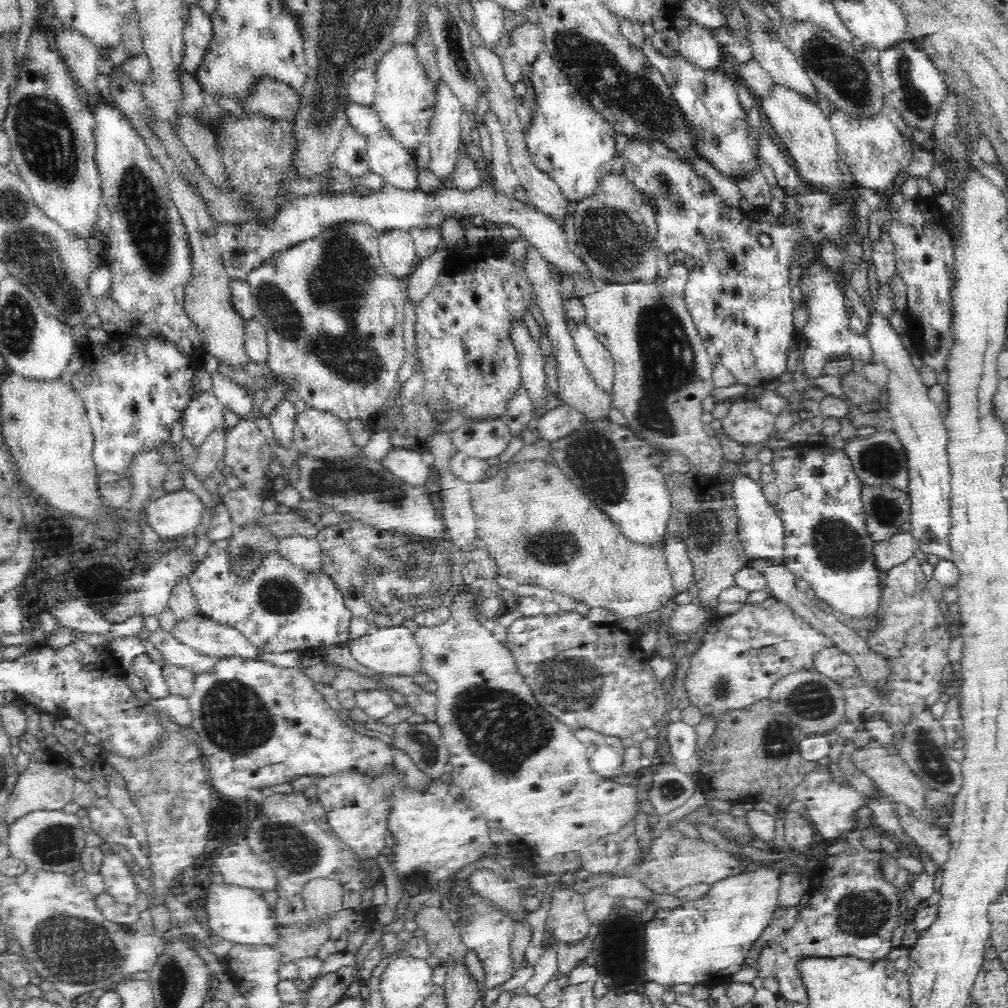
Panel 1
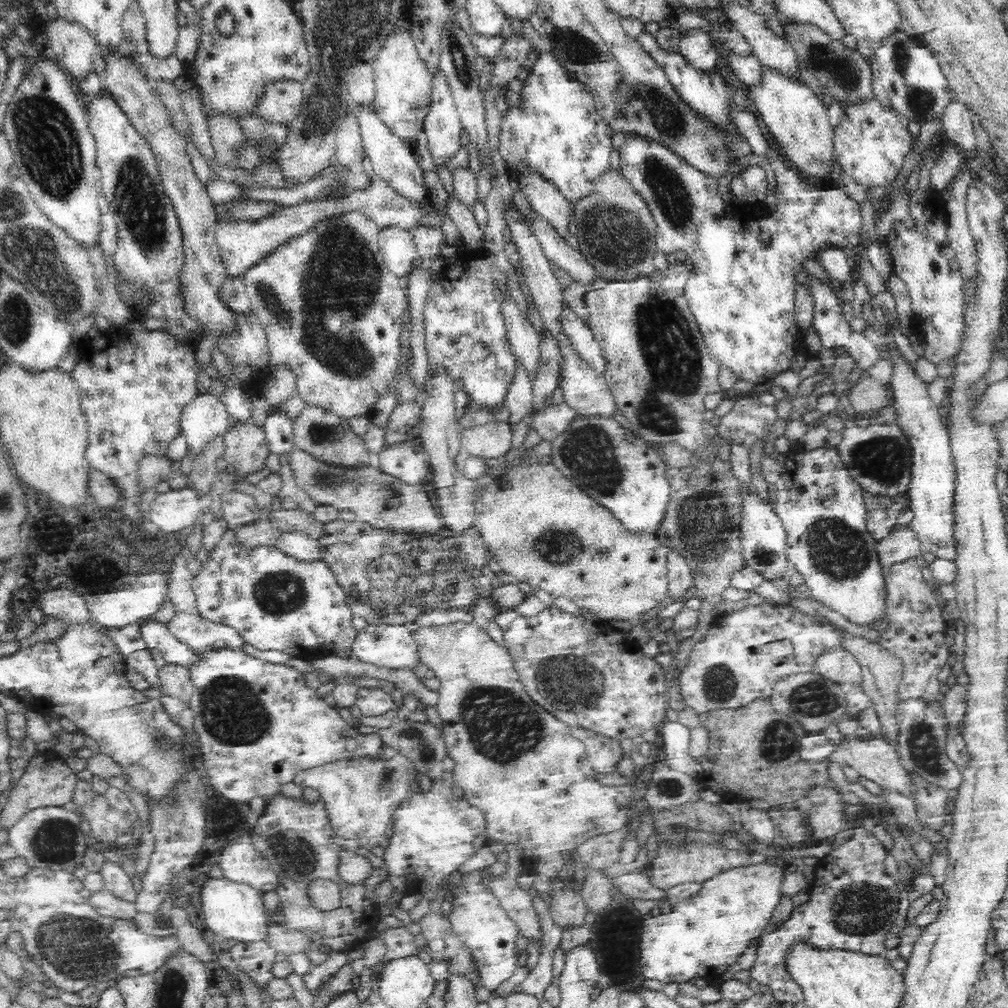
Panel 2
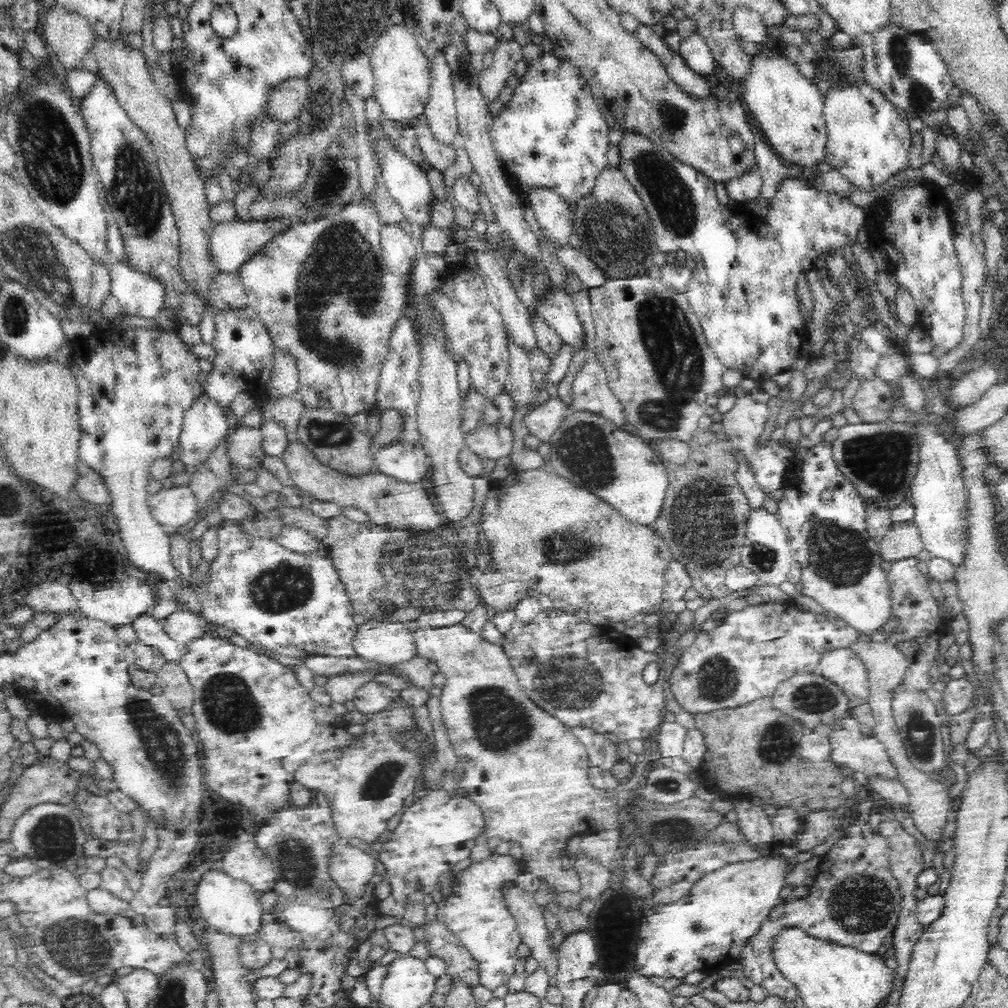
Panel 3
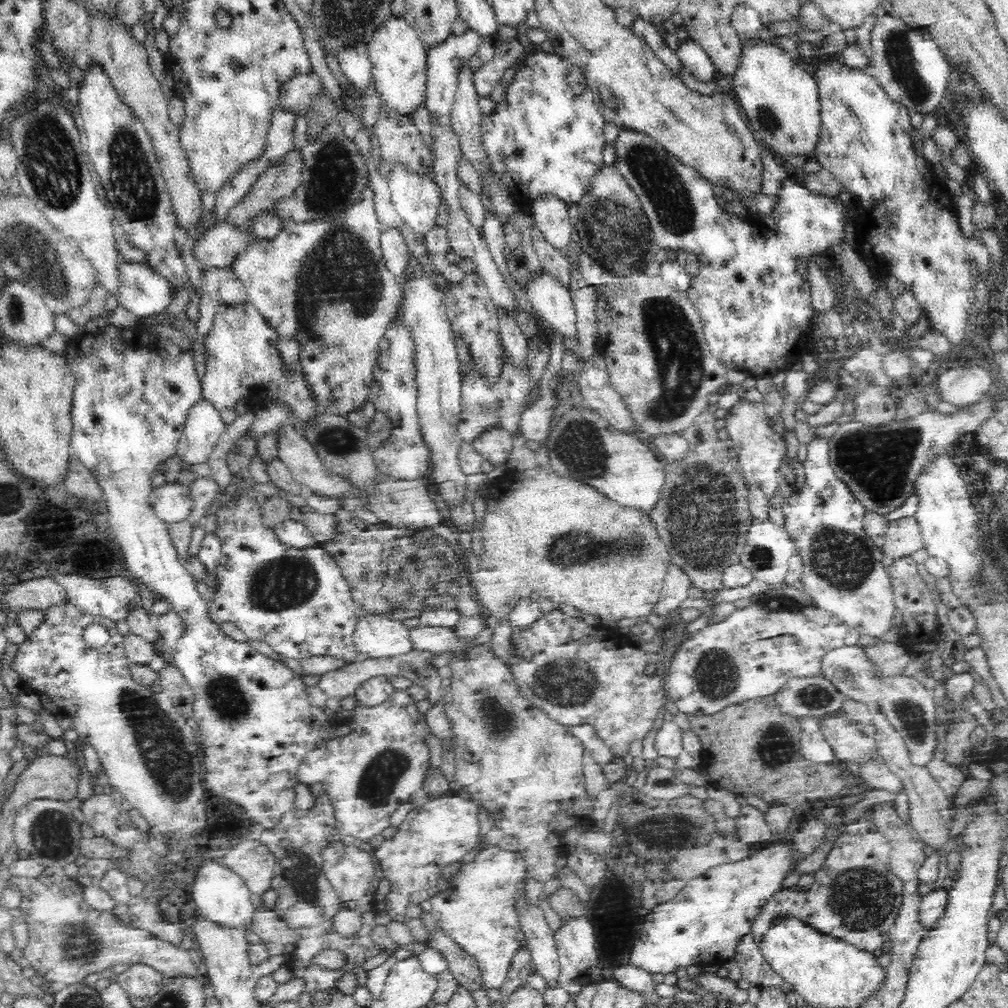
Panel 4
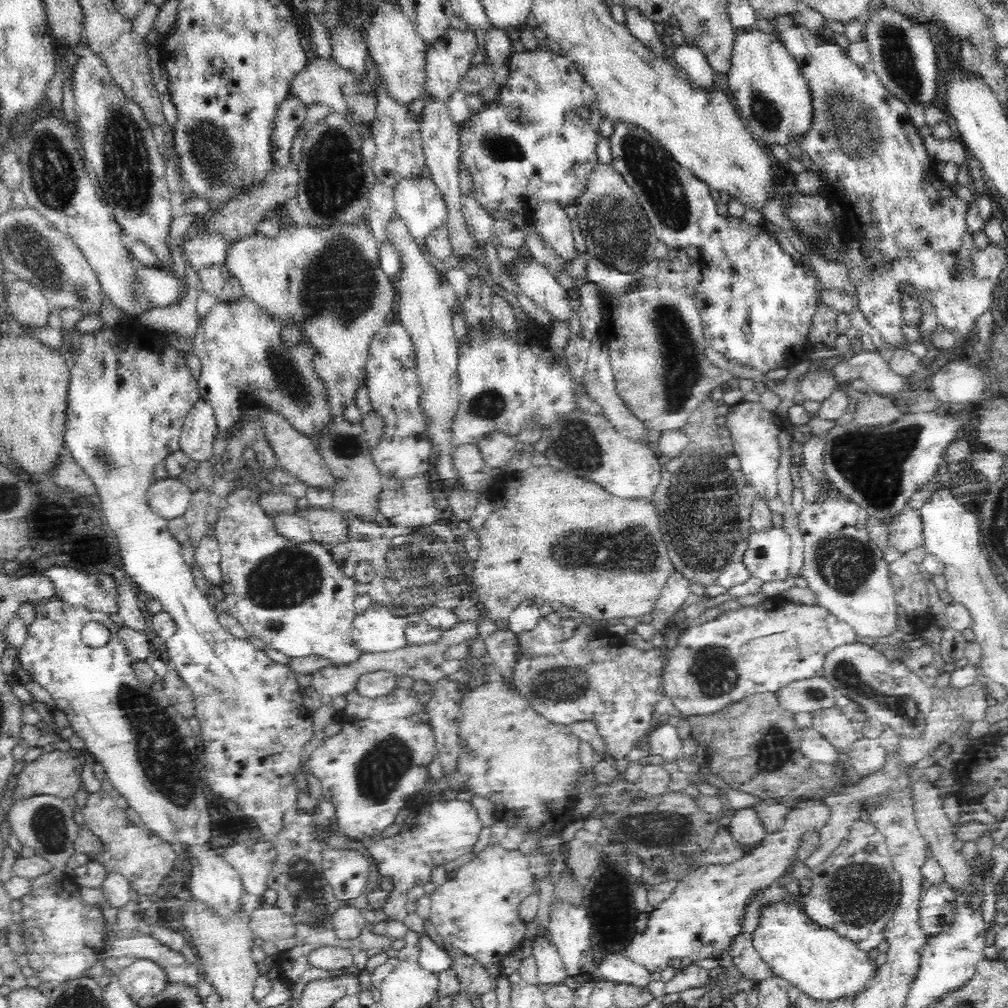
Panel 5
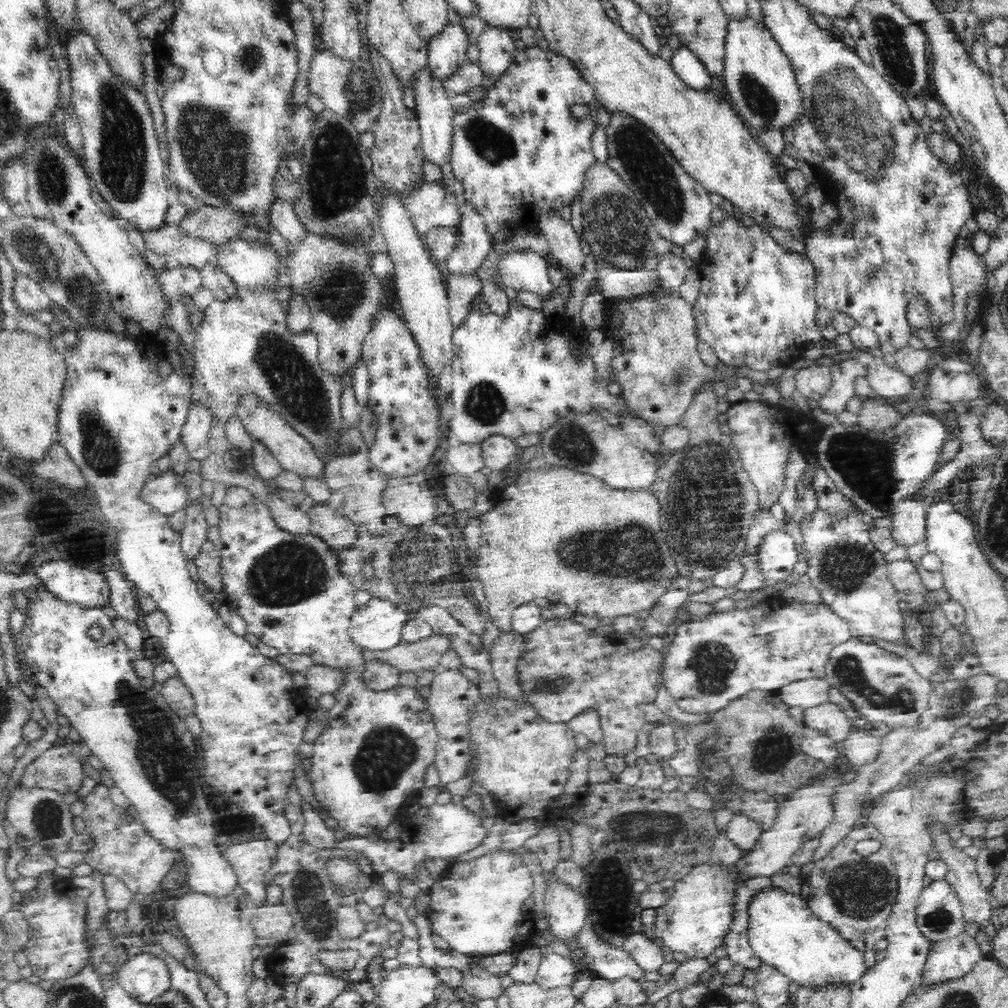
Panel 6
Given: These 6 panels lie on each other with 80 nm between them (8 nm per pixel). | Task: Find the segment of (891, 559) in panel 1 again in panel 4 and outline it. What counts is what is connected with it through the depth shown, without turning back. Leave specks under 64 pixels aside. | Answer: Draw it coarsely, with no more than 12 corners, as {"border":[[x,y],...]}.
{"border":[[914,516],[892,521],[882,551],[894,561],[925,548]]}

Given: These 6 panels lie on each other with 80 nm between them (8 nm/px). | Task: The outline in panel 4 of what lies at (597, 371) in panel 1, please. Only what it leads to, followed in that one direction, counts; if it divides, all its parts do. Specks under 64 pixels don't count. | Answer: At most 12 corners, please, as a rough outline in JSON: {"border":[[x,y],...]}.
{"border":[[539,271],[525,290],[537,315],[578,339],[567,286]]}

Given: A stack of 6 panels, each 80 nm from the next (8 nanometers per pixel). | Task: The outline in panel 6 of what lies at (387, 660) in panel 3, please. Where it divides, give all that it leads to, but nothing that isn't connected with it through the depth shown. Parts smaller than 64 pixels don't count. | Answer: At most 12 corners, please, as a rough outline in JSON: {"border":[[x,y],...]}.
{"border":[[371,598],[355,611],[348,634],[363,650],[402,643],[410,617]]}

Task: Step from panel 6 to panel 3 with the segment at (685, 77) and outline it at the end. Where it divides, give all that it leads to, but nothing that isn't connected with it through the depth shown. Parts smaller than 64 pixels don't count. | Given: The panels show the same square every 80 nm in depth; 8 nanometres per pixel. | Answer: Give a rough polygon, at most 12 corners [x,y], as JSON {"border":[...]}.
{"border":[[702,34],[682,39],[678,54],[697,74],[715,79],[714,59]]}

